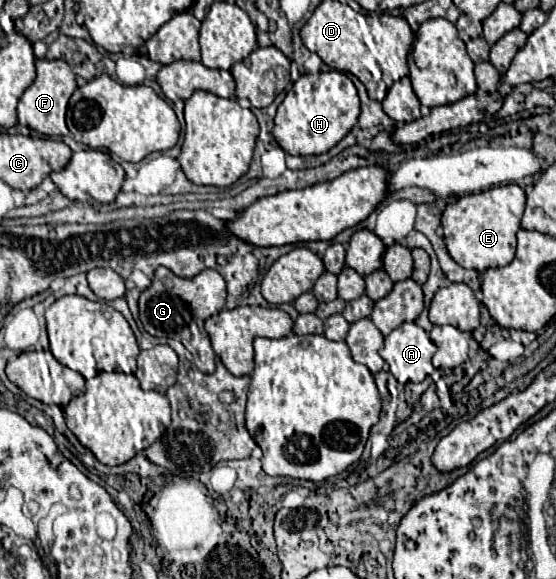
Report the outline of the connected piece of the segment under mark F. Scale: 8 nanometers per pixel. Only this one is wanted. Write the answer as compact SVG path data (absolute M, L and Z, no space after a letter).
M47 58L36 59L35 66L37 78L23 92L19 106L17 106L19 124L33 128L45 136L67 136L69 134L67 124L65 124L67 102L77 88L77 78L73 74L73 68L65 60L47 60Z

